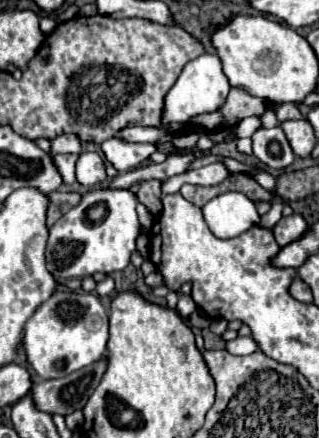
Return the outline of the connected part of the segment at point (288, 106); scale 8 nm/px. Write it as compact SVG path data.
M284 103L278 107L278 121L280 123L284 123L288 119L300 119L300 117L302 117L302 113L298 111L298 107L294 103Z

